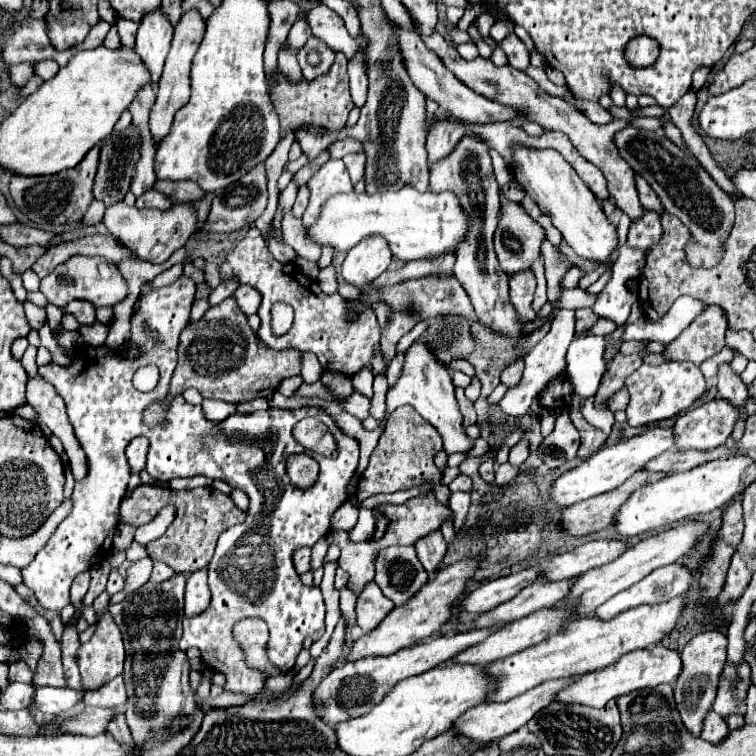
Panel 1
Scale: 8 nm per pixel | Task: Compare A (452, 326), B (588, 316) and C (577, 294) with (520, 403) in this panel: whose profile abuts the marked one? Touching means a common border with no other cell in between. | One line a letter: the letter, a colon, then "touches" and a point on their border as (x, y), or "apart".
A: apart
B: touches (575, 322)
C: touches (567, 308)

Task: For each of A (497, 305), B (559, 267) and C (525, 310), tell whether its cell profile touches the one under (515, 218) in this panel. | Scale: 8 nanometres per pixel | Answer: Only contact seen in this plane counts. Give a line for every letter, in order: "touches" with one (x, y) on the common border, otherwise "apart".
A: touches (494, 233)
B: touches (540, 246)
C: touches (518, 270)

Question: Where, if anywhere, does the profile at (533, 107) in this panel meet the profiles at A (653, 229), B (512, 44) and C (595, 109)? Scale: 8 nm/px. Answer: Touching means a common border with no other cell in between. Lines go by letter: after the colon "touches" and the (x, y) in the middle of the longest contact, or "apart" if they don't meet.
A: touches (639, 218)
B: touches (514, 67)
C: touches (589, 118)

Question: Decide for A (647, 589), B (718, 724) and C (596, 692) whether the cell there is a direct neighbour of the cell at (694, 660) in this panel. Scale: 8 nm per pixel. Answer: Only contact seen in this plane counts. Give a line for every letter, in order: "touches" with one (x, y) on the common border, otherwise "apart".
A: apart
B: touches (703, 723)
C: touches (681, 668)

